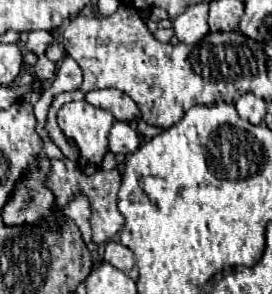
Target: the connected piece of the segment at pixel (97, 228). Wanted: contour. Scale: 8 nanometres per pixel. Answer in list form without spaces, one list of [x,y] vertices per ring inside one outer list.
[[[50,160],[50,170],[46,176],[46,188],[54,194],[54,208],[64,208],[70,204],[78,194],[86,196],[90,200],[90,226],[92,226],[92,242],[102,244],[110,240],[122,226],[124,226],[124,216],[118,210],[118,188],[122,182],[122,174],[118,168],[114,170],[96,170],[94,174],[86,174],[82,166],[74,160]]]

